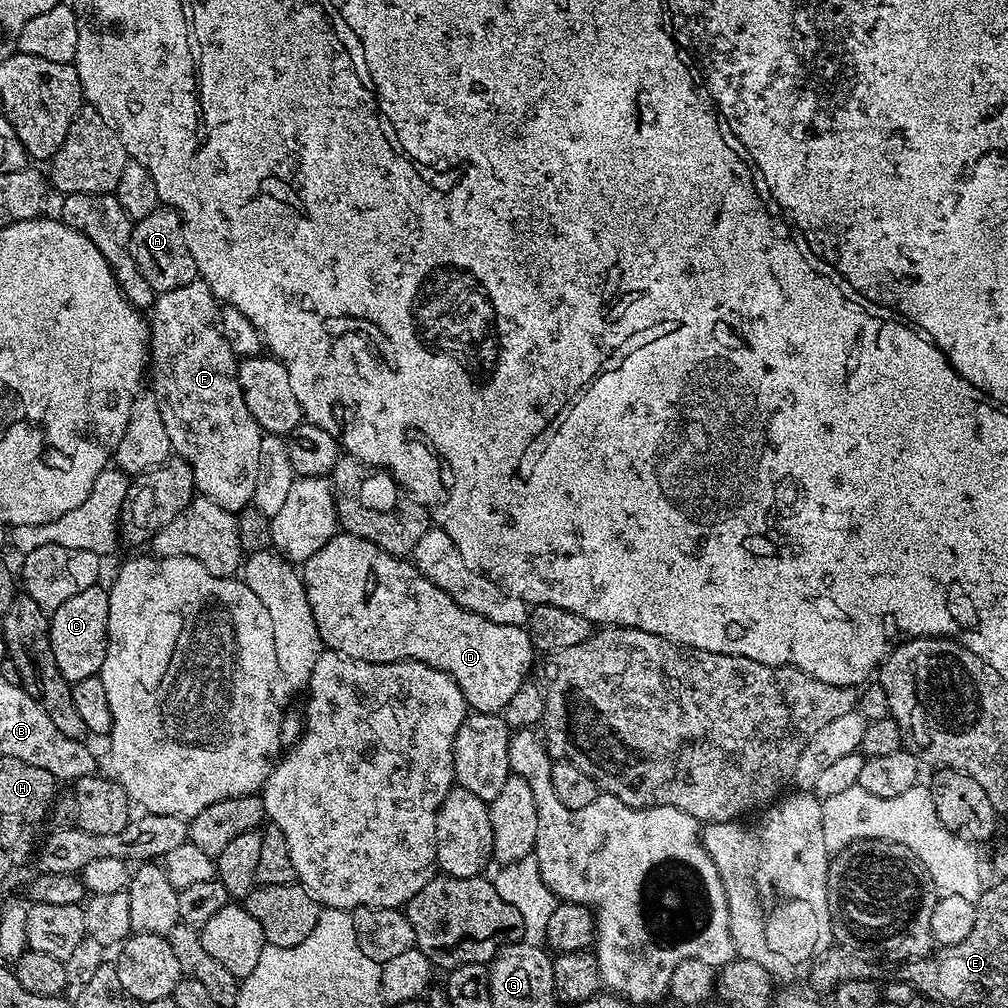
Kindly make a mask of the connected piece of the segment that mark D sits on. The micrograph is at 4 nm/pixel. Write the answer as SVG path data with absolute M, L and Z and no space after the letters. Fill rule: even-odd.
M337 534L333 540L326 542L326 546L322 546L322 550L318 550L318 554L304 561L302 575L310 610L325 649L375 664L417 660L442 670L454 678L472 712L503 713L510 698L514 698L514 694L518 694L520 687L529 679L534 649L527 627L495 624L482 618L482 614L474 614L458 606L450 594L438 590L430 578L423 576L415 564L391 556L374 542Z

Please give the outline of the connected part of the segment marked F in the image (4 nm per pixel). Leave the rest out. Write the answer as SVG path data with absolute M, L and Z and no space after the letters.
M198 278L186 286L178 286L178 290L159 293L150 315L150 395L158 402L158 414L162 414L172 451L190 466L199 495L218 502L227 512L238 513L252 503L262 433L250 410L246 410L240 383L236 381L238 357L220 333L216 296L210 286Z

